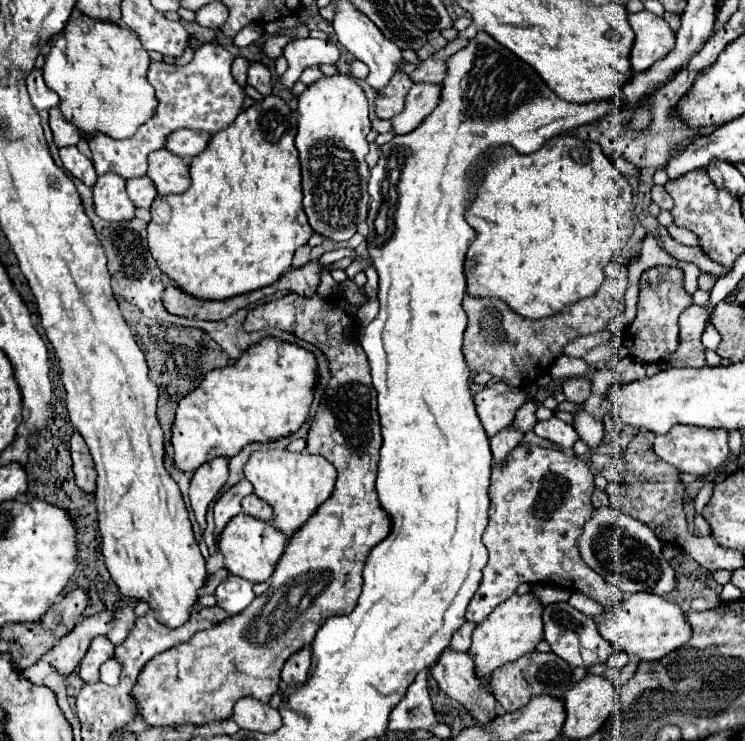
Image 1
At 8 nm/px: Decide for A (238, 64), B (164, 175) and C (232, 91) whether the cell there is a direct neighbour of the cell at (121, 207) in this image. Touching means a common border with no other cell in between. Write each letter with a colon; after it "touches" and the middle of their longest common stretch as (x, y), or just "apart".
A: apart
B: apart
C: touches (113, 172)

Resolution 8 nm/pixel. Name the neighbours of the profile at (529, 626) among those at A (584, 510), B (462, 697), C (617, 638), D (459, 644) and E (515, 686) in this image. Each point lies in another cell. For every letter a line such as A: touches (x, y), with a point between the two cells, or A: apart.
A: touches (496, 607)
B: touches (474, 668)
C: apart
D: touches (471, 637)
E: touches (509, 662)

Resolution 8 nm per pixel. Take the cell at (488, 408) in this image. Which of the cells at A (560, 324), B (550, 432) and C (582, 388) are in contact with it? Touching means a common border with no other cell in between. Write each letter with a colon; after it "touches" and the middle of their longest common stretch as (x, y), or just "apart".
A: touches (514, 386)
B: apart
C: apart

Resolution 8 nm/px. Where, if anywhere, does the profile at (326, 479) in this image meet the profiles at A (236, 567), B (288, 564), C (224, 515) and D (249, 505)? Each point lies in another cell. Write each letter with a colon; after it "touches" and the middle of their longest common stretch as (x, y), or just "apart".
A: touches (278, 530)
B: touches (330, 493)
C: touches (250, 484)
D: touches (264, 503)

